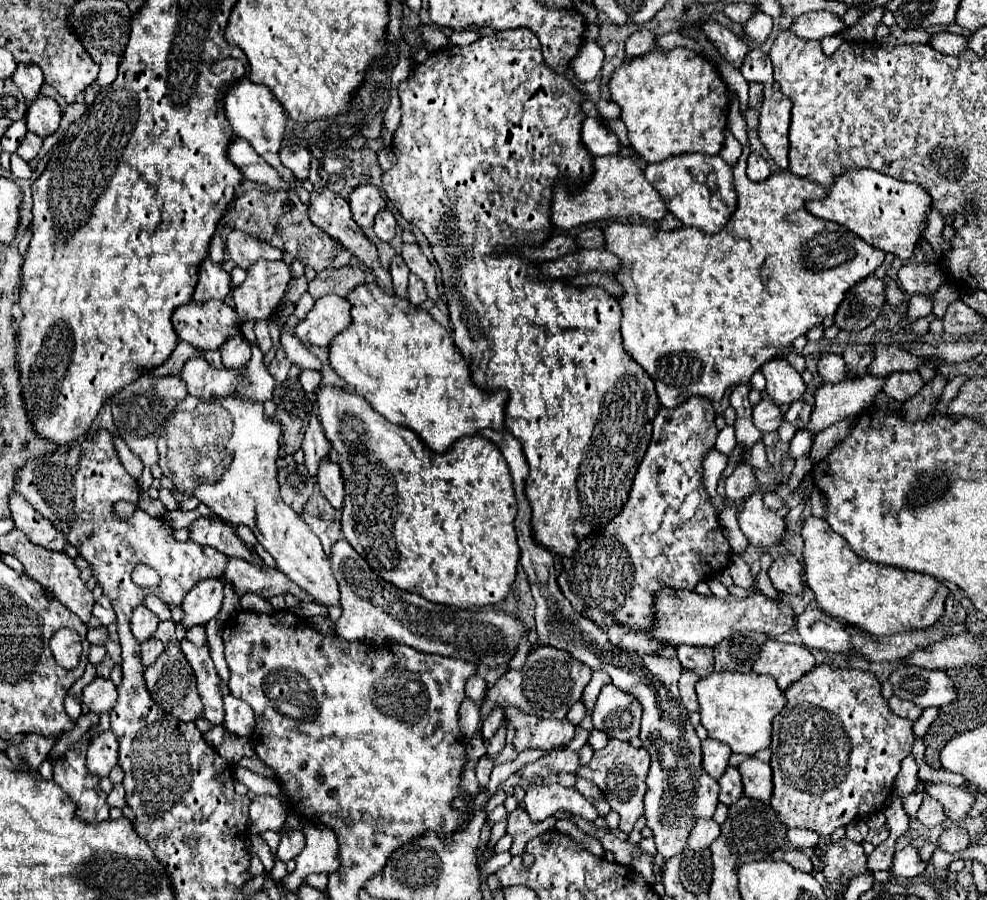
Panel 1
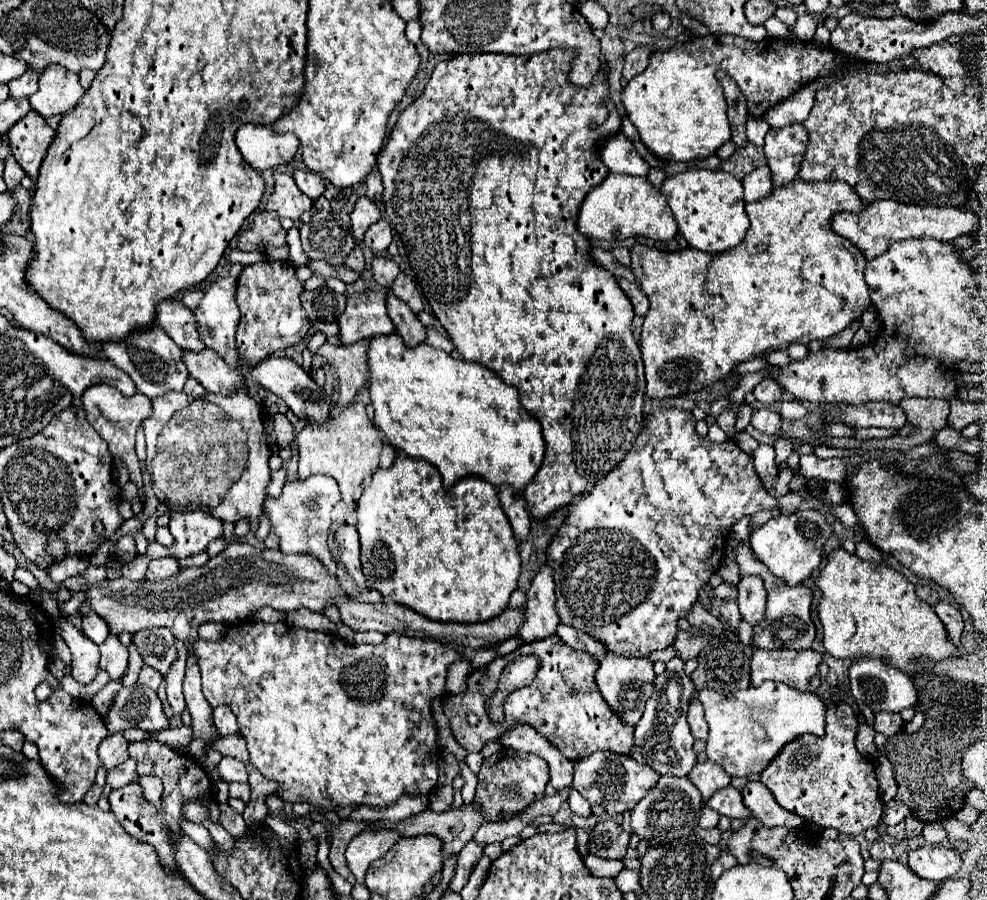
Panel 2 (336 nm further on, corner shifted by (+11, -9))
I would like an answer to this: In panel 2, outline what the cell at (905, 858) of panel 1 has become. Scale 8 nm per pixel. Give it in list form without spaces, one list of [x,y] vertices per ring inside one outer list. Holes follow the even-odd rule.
[[[926,844],[908,854],[908,866],[916,876],[940,882],[954,876],[960,870],[962,860],[942,844]]]

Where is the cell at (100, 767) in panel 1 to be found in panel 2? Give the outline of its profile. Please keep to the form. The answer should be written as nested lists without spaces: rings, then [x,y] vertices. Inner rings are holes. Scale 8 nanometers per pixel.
[[[122,734],[106,736],[98,746],[98,756],[102,760],[102,766],[106,770],[112,770],[118,764],[122,764],[124,760],[128,760],[126,748],[128,748],[128,740]]]

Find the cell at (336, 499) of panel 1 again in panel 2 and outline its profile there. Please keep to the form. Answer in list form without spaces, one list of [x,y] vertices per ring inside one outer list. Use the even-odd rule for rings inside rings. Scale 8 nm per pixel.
[[[340,524],[334,534],[334,544],[338,550],[340,562],[346,566],[346,572],[356,580],[358,586],[366,586],[362,568],[360,568],[360,542],[358,542],[356,528],[350,524]]]

